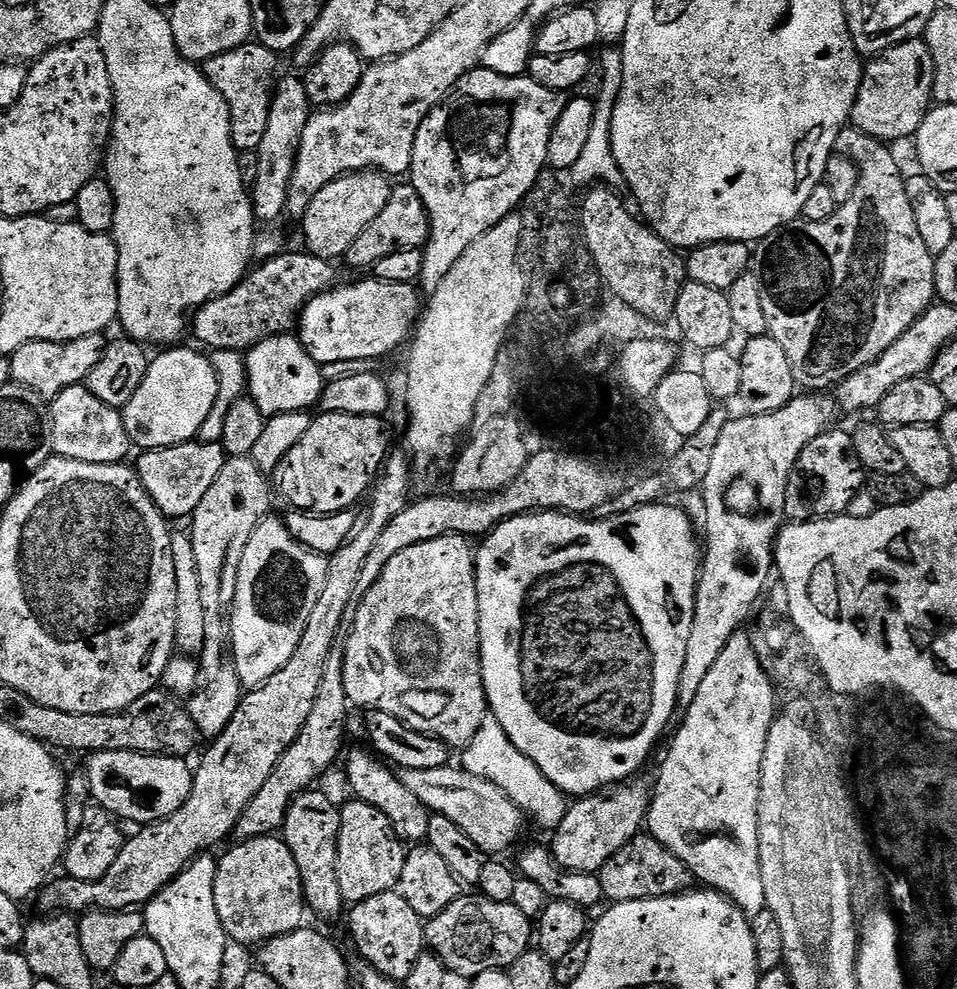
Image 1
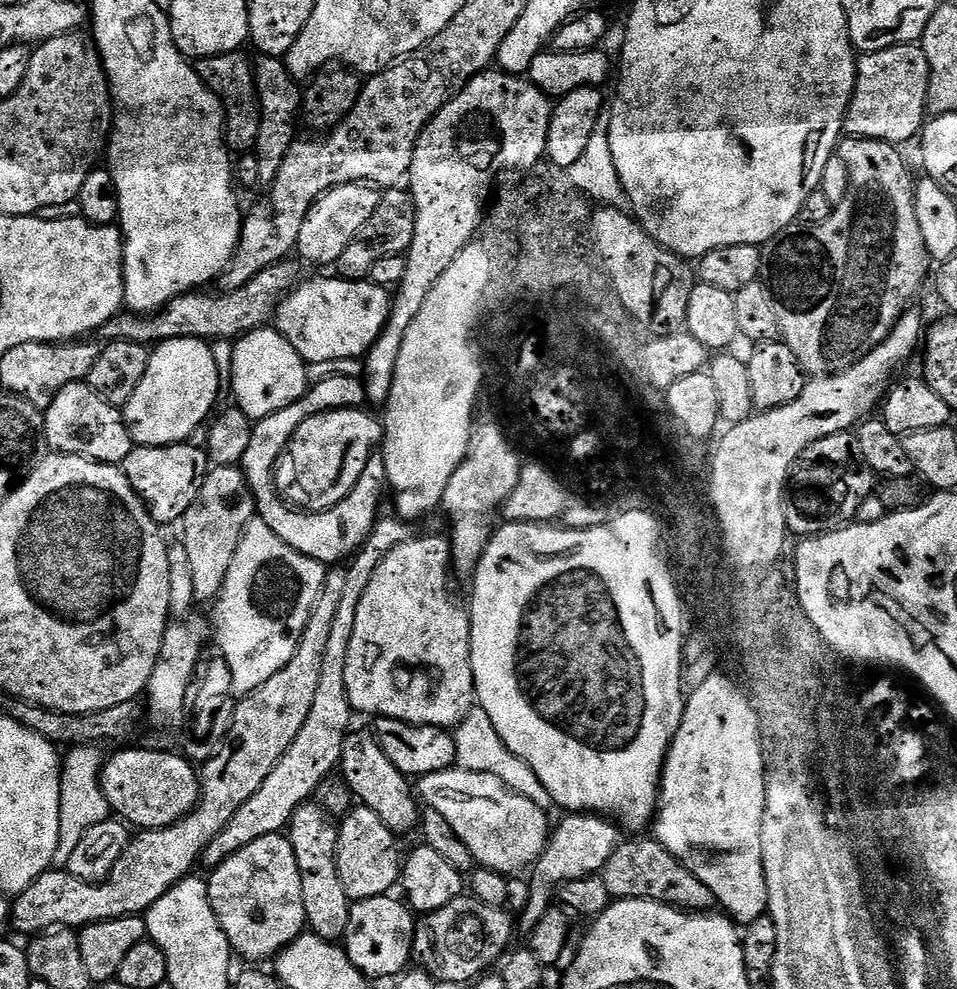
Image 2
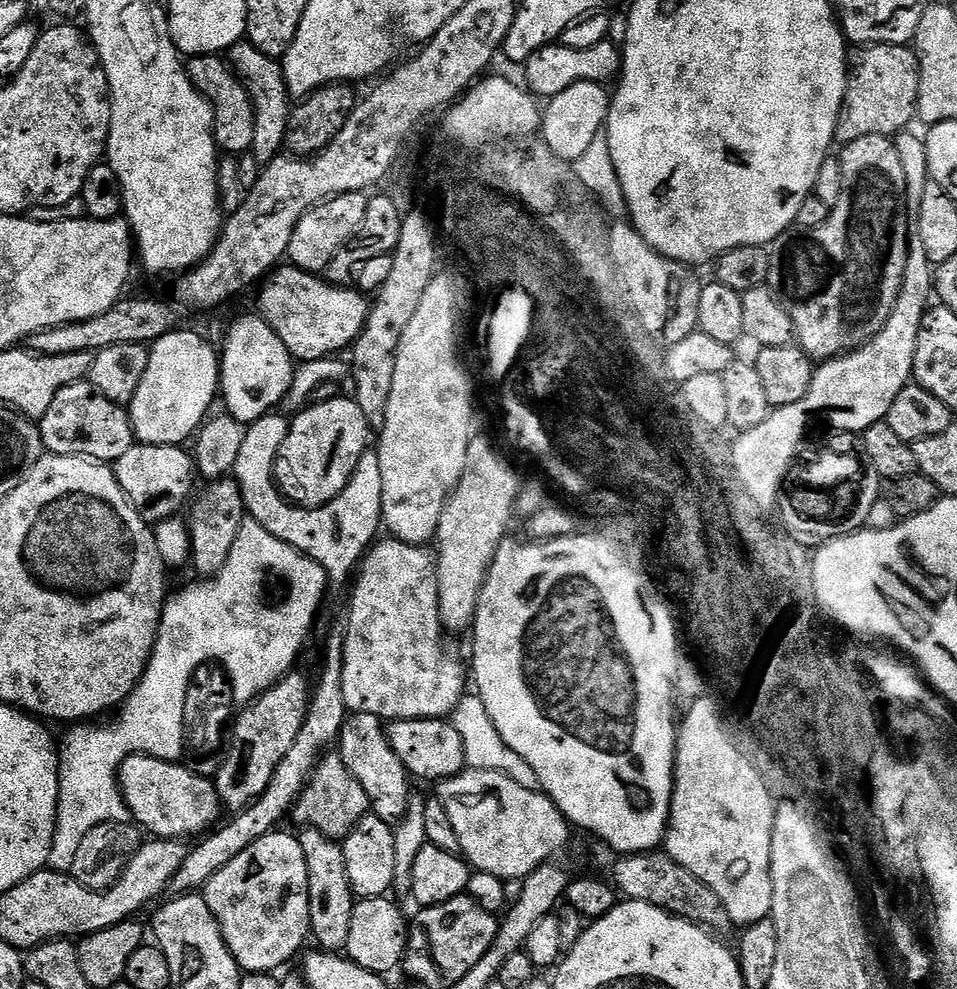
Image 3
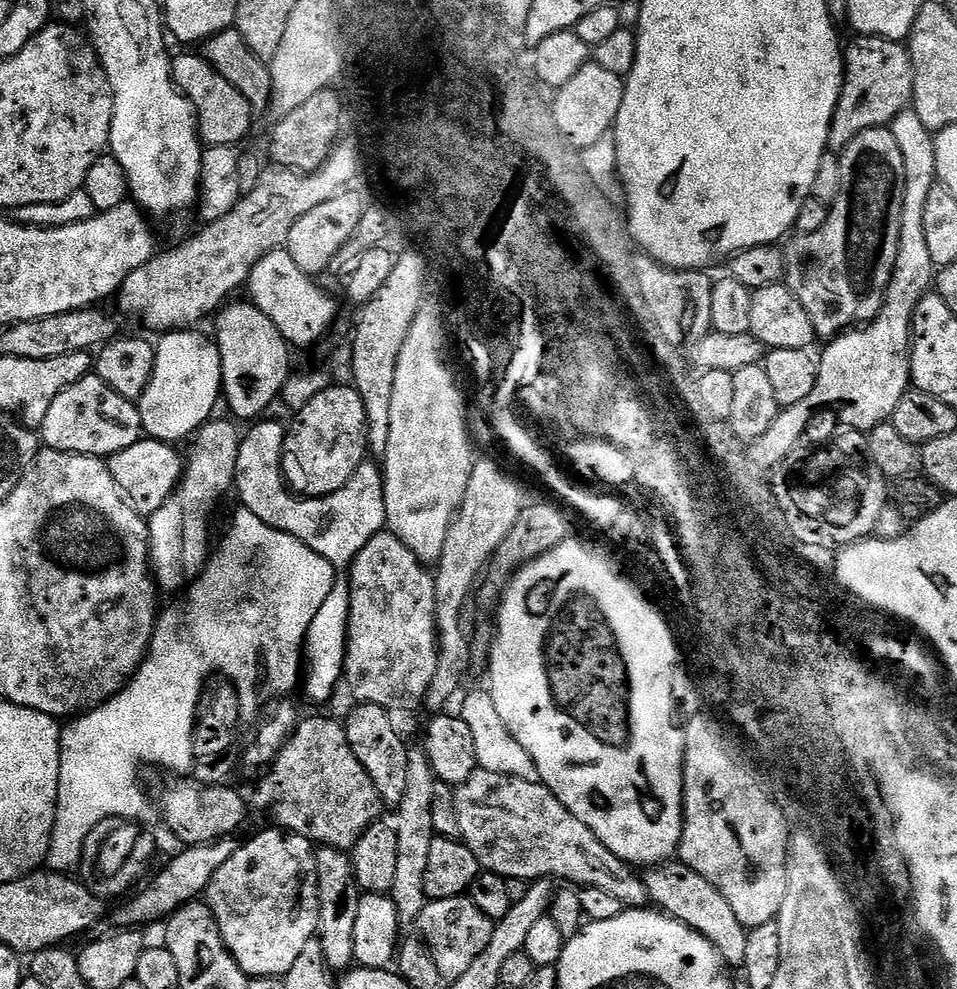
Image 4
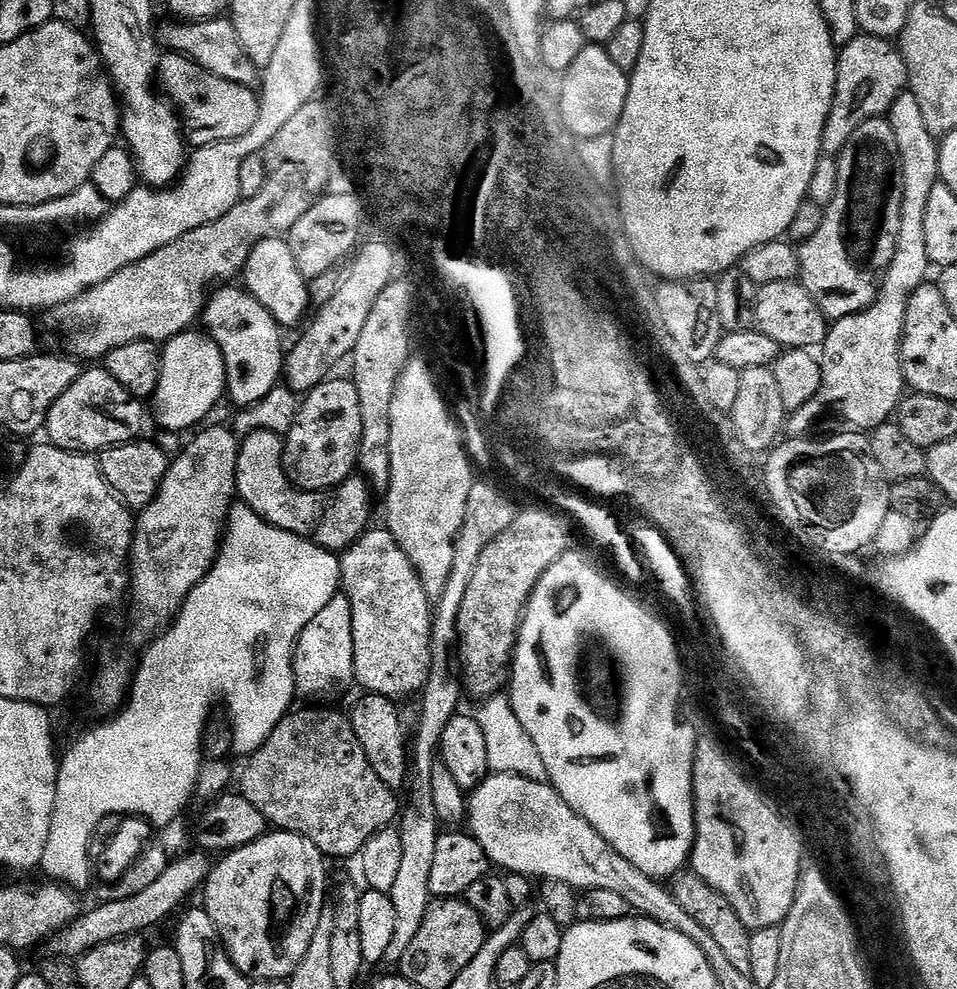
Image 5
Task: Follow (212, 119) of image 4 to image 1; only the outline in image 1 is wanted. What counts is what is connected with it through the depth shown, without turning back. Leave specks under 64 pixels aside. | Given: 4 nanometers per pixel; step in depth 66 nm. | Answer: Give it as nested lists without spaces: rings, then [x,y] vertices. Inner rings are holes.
[[[249,42],[238,46],[234,50],[226,50],[226,54],[218,54],[214,58],[203,61],[202,71],[206,79],[212,83],[214,90],[222,94],[226,106],[230,110],[232,119],[232,141],[238,150],[255,152],[256,147],[262,142],[262,134],[266,134],[266,122],[270,122],[270,106],[272,105],[272,94],[278,83],[278,71],[276,67],[280,64],[281,57],[272,52],[259,42]]]

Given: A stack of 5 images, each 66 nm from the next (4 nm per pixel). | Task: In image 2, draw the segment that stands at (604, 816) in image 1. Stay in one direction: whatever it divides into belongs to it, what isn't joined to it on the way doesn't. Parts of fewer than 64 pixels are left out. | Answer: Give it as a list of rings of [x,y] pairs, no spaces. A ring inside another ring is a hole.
[[[568,814],[565,817],[565,820],[557,828],[555,825],[551,829],[544,853],[531,869],[528,886],[530,898],[526,902],[524,911],[518,916],[519,931],[521,928],[524,934],[531,934],[534,926],[538,926],[542,914],[546,914],[548,909],[553,907],[554,893],[560,885],[571,880],[581,880],[587,876],[603,873],[610,854],[614,854],[616,845],[621,843],[621,829],[611,819],[605,818],[603,815]]]

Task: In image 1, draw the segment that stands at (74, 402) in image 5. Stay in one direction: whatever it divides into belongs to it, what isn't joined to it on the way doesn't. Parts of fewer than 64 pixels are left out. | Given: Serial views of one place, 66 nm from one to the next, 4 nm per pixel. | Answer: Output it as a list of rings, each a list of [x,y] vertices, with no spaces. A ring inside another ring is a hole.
[[[75,384],[51,397],[48,417],[48,443],[53,457],[91,464],[119,464],[127,461],[130,441],[119,408],[106,406],[94,398],[84,384]]]

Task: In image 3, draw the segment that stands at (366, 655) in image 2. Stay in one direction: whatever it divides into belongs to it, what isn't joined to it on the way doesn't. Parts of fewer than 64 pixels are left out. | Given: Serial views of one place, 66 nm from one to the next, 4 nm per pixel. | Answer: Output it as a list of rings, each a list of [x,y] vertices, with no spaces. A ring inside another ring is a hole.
[[[395,538],[387,539],[384,541],[381,539],[372,544],[362,564],[364,573],[361,574],[360,581],[357,582],[356,589],[352,592],[352,609],[349,610],[348,617],[346,617],[348,636],[344,639],[344,665],[342,666],[344,705],[348,707],[349,713],[374,714],[385,722],[393,720],[438,720],[451,717],[452,712],[458,706],[458,702],[465,696],[466,688],[460,680],[444,680],[444,639],[446,639],[446,633],[444,624],[440,621],[440,611],[438,610],[436,556],[427,547],[419,544],[407,544]]]

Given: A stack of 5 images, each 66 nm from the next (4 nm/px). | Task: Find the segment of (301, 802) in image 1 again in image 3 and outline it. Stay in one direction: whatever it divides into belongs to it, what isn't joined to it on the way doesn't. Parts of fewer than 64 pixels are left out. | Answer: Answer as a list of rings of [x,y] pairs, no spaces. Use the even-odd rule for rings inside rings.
[[[304,828],[299,833],[302,852],[306,854],[306,864],[310,874],[310,936],[317,940],[319,947],[326,952],[343,953],[350,938],[350,918],[354,918],[354,906],[358,897],[352,893],[350,874],[346,874],[346,858],[341,841],[332,840],[317,828]]]

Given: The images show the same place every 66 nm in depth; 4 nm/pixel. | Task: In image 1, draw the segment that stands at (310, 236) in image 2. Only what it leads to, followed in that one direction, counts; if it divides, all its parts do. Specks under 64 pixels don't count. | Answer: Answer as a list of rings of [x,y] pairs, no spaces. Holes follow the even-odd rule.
[[[365,170],[349,172],[347,176],[340,176],[322,190],[318,190],[302,217],[304,240],[308,243],[305,244],[307,251],[313,256],[333,262],[344,258],[358,236],[385,209],[392,189],[393,185],[385,173]]]

